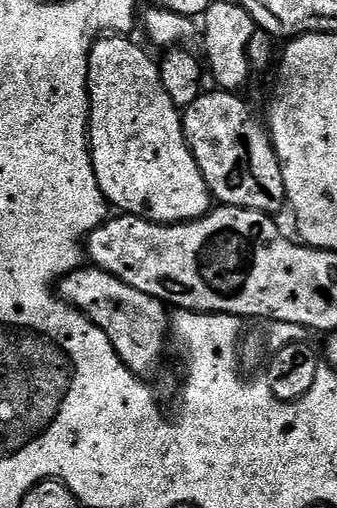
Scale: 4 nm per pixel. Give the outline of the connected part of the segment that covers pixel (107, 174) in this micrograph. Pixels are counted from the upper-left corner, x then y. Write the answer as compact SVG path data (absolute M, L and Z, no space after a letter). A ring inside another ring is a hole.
M109 34L96 41L89 55L89 150L93 154L93 169L99 182L99 190L105 195L110 205L117 207L116 211L131 216L141 216L144 220L153 220L157 224L187 224L198 220L211 210L214 203L213 193L209 191L207 182L191 154L188 142L185 141L185 126L182 113L167 94L161 81L161 69L158 61L152 60L137 44L132 44L129 38L121 34Z

